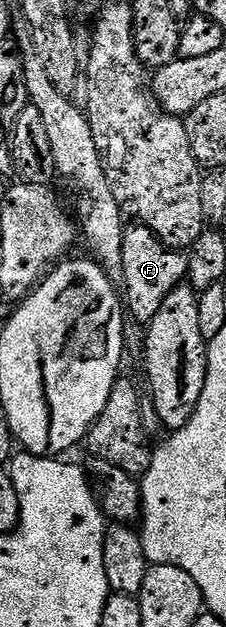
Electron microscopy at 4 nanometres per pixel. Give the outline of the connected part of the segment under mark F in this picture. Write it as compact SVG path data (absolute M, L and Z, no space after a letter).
M137 221L132 225L126 226L123 237L123 303L136 322L147 325L169 294L186 282L189 257L184 250L168 247L144 223Z

